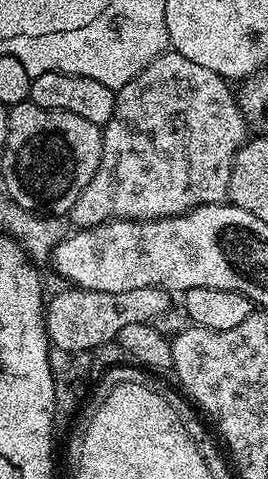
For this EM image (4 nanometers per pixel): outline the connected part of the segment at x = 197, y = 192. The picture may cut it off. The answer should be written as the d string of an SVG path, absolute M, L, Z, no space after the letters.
M175 52L159 54L150 65L130 84L116 91L116 103L110 120L102 128L102 160L98 164L98 170L94 172L94 180L86 184L86 188L78 196L74 208L70 211L73 227L88 230L91 226L101 226L113 220L130 220L131 222L153 222L159 218L173 218L179 214L189 214L199 206L214 206L223 203L228 197L228 184L230 182L230 168L236 155L236 151L244 145L246 133L244 125L246 119L244 111L240 108L237 95L231 90L229 79L223 78L218 72L210 72L210 68L202 68L202 64L194 64L194 60L186 60L186 56Z

